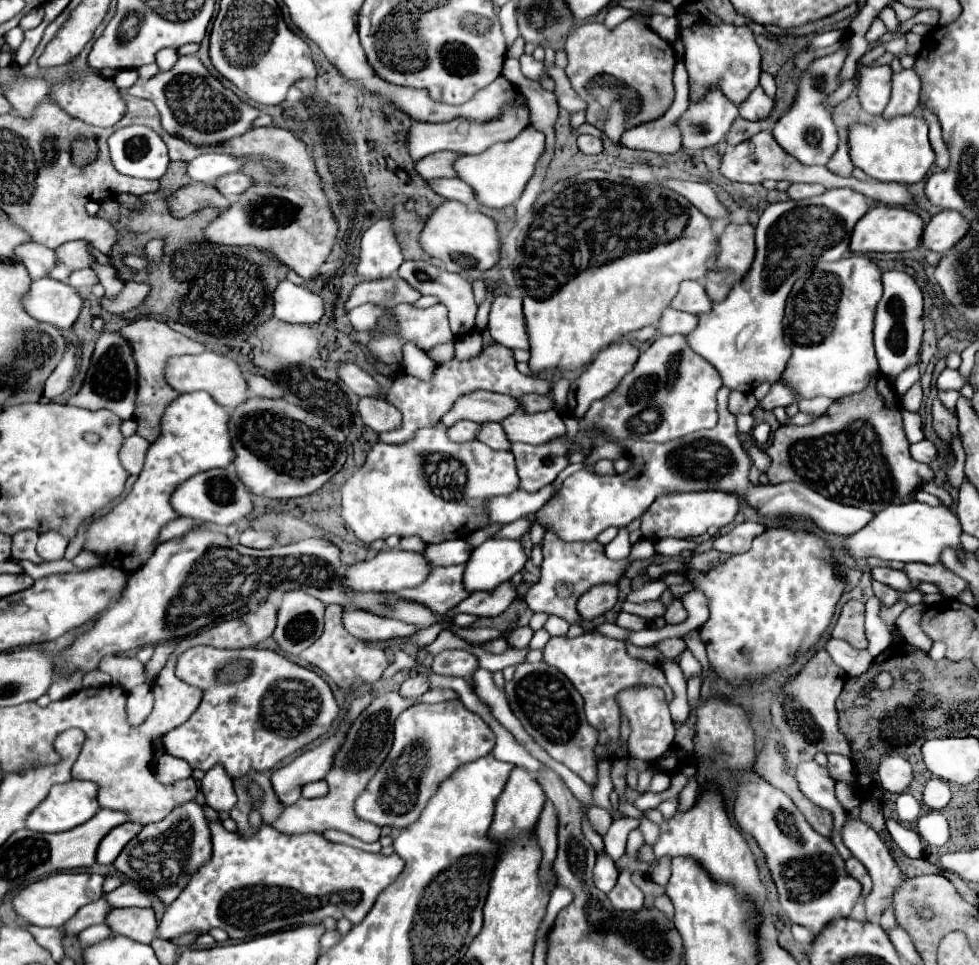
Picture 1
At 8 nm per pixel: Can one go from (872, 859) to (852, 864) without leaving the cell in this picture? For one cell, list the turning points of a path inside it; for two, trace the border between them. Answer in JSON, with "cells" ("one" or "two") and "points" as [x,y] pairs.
{"cells":"two","points":[[852,856],[863,863],[872,879],[872,891],[865,899]]}

